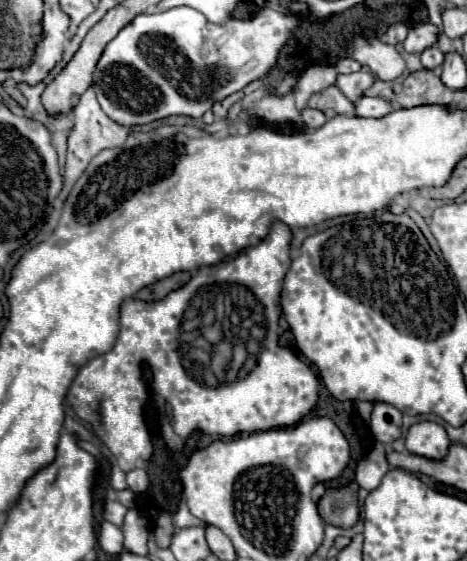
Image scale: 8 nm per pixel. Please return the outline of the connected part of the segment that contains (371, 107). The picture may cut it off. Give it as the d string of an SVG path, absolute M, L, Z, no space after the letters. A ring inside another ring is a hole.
M361 98L359 104L355 104L355 116L359 118L383 118L391 114L395 108L385 98Z

